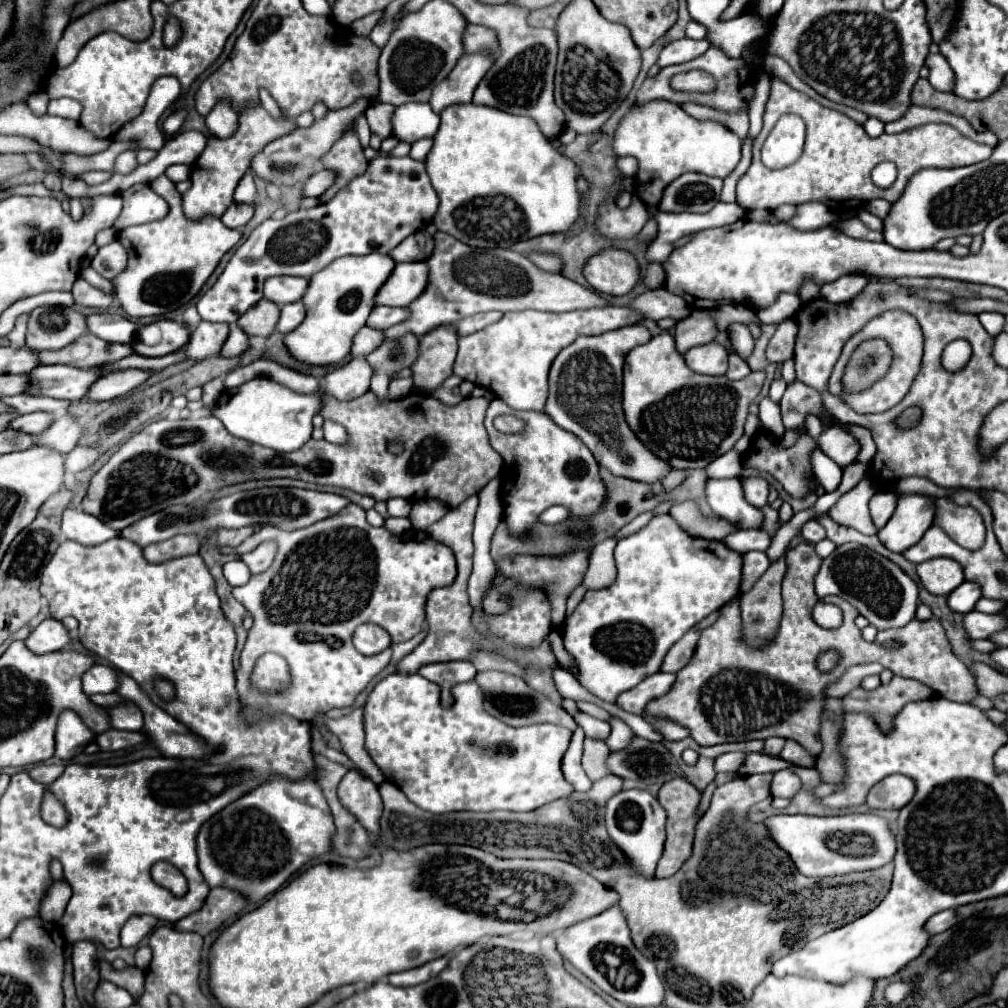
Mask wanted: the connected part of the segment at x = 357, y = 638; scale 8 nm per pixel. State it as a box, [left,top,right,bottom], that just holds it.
[352,623,390,655]

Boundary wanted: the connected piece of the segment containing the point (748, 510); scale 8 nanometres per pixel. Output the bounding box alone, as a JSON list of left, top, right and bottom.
[706,479,762,529]

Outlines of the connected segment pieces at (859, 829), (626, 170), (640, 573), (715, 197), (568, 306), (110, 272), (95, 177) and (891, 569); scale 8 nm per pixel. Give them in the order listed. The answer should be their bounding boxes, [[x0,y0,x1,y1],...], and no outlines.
[[764,813,896,877],[618,157,638,177],[562,515,742,703],[658,173,722,213],[386,233,608,341],[90,241,128,281],[80,171,110,185],[814,543,918,631]]

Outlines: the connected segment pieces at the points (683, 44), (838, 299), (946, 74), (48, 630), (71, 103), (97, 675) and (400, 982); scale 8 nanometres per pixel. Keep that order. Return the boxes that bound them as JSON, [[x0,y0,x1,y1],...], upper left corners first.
[[658,39,708,67],[820,273,868,303],[926,53,952,91],[24,619,72,655],[47,98,82,121],[82,665,118,695],[388,957,448,987]]

